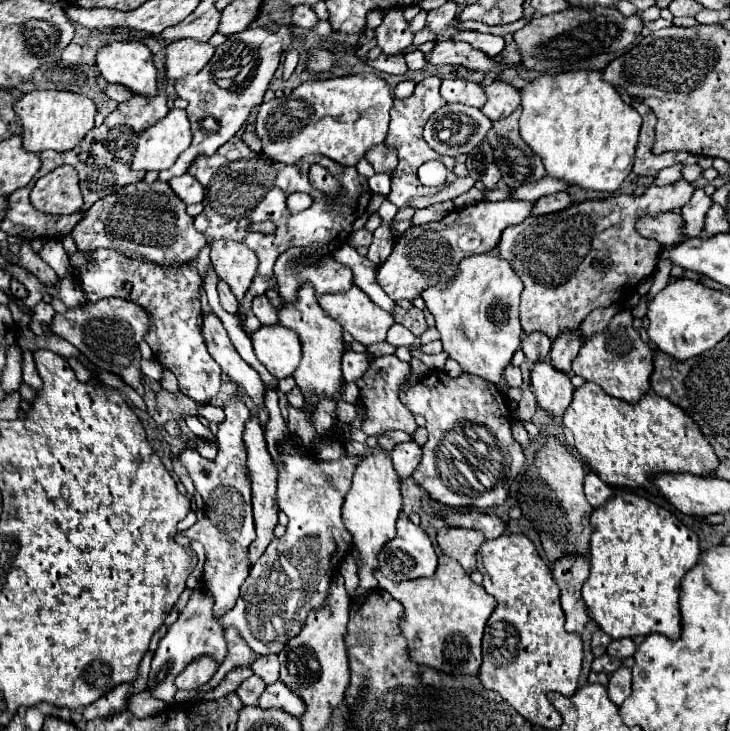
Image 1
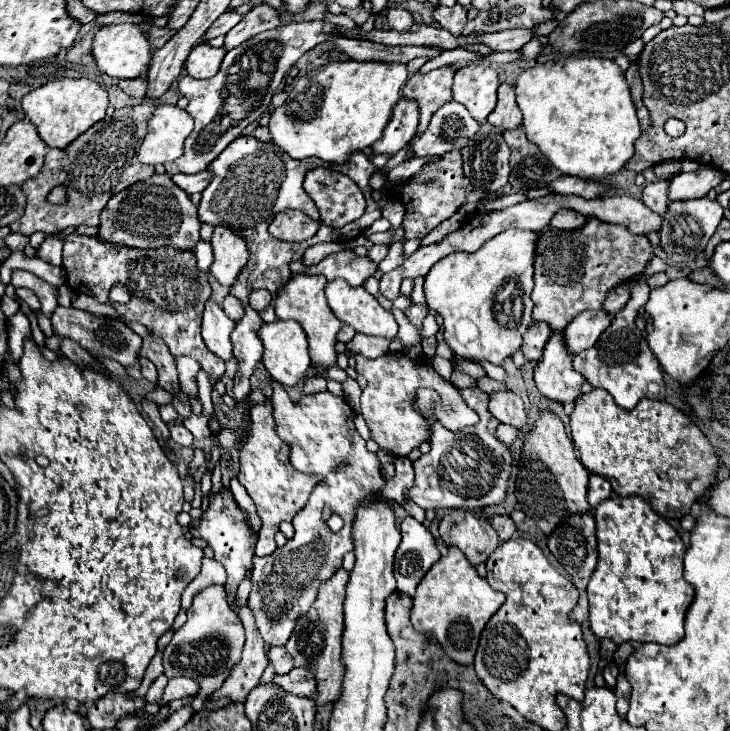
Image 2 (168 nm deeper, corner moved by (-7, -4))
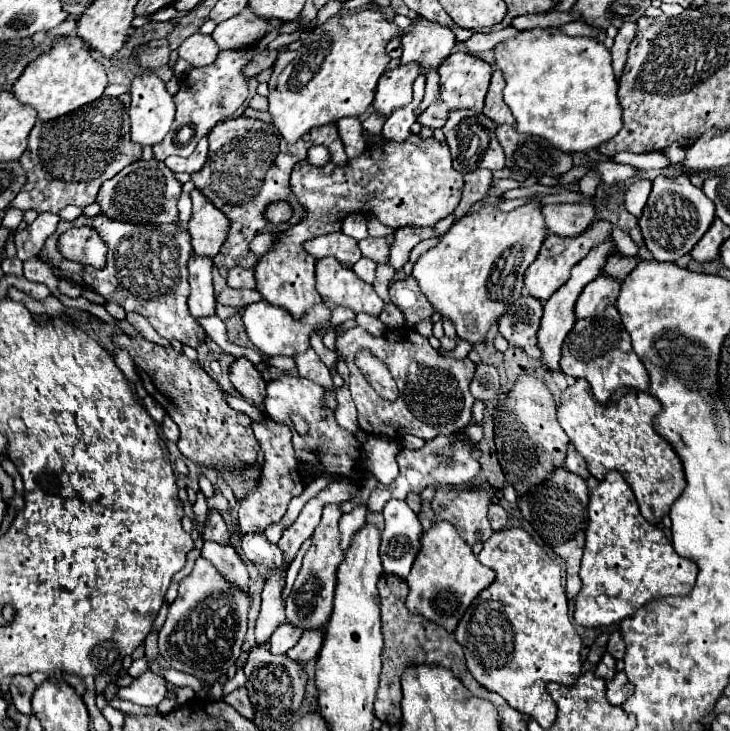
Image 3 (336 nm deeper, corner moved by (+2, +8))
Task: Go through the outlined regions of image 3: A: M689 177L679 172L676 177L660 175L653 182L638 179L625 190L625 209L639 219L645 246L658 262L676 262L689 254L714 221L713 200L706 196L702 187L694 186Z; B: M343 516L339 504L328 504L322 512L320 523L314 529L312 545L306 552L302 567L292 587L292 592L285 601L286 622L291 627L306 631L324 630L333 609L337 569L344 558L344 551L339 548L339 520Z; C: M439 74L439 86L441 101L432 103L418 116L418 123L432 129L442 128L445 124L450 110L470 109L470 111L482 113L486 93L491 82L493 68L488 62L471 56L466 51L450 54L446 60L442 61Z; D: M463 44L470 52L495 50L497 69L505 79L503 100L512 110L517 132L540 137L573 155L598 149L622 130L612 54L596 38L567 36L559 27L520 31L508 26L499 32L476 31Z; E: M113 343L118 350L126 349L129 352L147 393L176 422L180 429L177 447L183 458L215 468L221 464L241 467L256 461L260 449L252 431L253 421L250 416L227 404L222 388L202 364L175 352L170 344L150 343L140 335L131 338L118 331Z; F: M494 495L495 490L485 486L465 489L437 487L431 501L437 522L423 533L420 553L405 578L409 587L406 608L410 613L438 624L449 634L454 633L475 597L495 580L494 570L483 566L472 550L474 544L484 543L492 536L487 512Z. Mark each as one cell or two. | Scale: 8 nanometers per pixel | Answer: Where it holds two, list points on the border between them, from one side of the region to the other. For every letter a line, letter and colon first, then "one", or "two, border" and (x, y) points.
A: two, border (652, 182), (649, 196), (639, 219)
B: one
C: one
D: two, border (520, 33), (500, 41), (494, 48)
E: one
F: two, border (437, 521), (447, 521), (471, 547)

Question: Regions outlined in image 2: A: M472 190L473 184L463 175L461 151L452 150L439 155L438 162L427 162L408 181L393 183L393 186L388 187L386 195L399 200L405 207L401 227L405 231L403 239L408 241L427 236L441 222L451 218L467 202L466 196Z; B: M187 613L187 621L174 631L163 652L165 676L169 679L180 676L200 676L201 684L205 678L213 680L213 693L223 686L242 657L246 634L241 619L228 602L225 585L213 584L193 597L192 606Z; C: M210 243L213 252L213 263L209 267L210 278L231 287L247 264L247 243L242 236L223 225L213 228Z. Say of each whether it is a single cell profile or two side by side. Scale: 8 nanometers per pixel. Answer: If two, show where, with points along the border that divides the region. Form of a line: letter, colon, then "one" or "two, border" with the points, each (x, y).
A: one
B: one
C: one

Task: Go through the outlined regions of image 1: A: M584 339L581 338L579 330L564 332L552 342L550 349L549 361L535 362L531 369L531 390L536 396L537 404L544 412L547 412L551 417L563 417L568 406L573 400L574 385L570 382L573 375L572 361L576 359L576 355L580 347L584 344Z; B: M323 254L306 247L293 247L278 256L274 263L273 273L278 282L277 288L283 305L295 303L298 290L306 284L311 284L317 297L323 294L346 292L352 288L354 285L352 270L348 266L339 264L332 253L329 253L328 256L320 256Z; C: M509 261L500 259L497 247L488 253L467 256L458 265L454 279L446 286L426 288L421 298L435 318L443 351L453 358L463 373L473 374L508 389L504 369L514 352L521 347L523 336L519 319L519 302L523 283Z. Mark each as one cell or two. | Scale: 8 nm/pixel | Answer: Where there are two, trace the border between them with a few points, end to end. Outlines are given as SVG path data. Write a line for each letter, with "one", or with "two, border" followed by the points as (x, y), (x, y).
A: two, border (549, 361), (559, 371), (571, 375)
B: one
C: one

